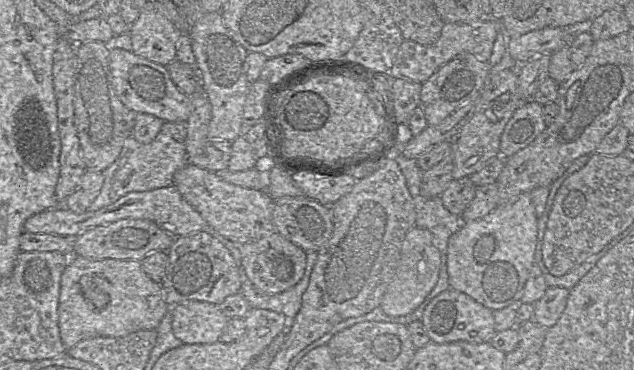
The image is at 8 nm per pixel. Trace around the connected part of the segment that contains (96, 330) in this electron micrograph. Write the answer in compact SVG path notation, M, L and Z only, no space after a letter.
M70 255L70 261L67 267L65 268L60 281L60 295L59 295L59 306L58 306L59 332L60 332L61 341L65 346L65 348L70 349L80 341L93 337L99 337L99 336L122 337L139 330L156 330L163 317L170 310L171 307L166 302L161 284L158 284L155 281L153 281L145 273L145 271L142 268L142 263L140 261L116 260L116 259L92 260L80 256Z

